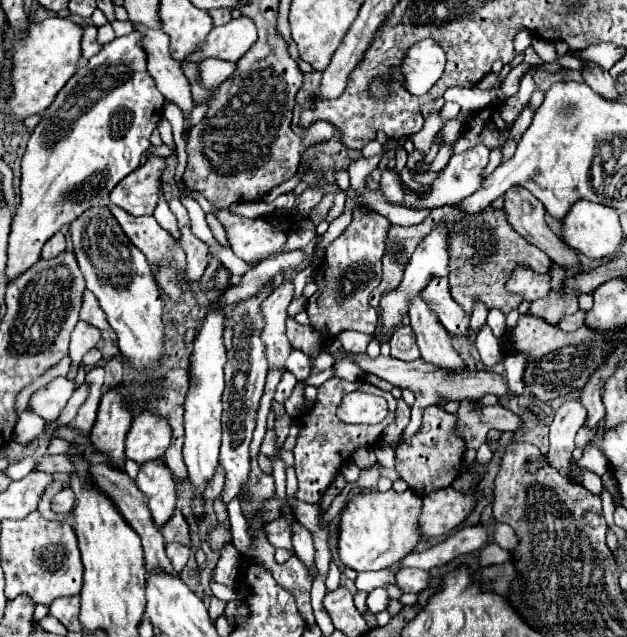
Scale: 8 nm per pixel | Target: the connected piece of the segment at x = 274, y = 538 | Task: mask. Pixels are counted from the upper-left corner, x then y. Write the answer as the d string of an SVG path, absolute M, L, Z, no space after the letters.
M281 515L281 517L277 517L275 521L271 521L267 527L265 527L265 535L267 535L267 541L275 547L275 549L287 549L287 551L291 551L293 555L295 555L295 551L293 551L293 545L291 545L291 535L293 535L293 531L291 531L291 521L285 517L285 515Z

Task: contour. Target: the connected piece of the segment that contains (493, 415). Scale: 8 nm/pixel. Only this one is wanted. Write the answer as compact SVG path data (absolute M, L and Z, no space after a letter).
M463 399L457 409L455 431L457 435L461 435L461 439L465 439L467 449L479 449L485 443L487 433L491 429L515 431L519 427L521 427L521 419L513 411L503 409L501 405L475 407L471 399Z

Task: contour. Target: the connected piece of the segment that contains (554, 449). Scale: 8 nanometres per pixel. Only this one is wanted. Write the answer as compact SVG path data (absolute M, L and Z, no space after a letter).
M567 399L555 413L549 433L549 453L547 461L553 469L565 471L569 467L569 457L575 449L575 433L585 425L587 409L581 405L579 399Z

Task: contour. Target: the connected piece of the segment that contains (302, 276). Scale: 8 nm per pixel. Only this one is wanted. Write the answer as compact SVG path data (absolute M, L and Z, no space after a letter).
M307 267L296 275L296 277L293 280L293 285L295 287L294 299L298 298L303 294L303 288L309 282L314 281L314 276L315 276L315 269L312 267Z

